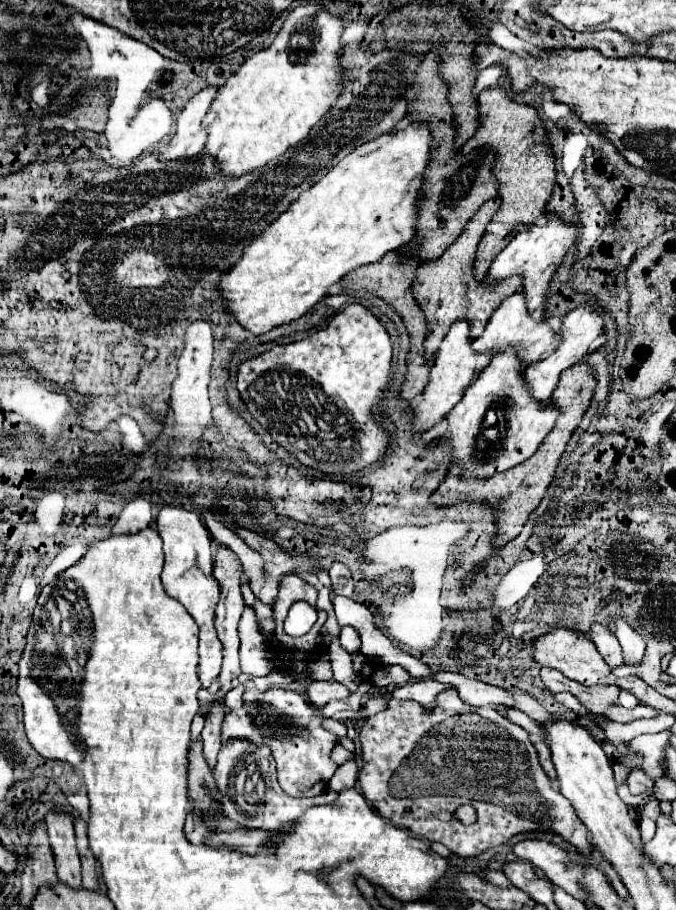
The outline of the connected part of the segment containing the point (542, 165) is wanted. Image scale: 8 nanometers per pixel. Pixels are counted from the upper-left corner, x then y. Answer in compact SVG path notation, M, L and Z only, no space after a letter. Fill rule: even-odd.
M489 87L479 93L479 113L483 117L481 127L461 147L461 151L469 153L473 147L491 145L497 153L497 161L493 167L501 183L499 189L501 207L489 221L475 257L475 277L481 281L487 275L487 267L491 267L495 255L499 255L499 251L507 247L507 243L515 237L515 233L541 217L545 205L551 199L557 171L555 171L555 153L549 145L549 133L545 129L545 121L539 119L539 111L535 109L535 105L521 105L513 101L503 87Z

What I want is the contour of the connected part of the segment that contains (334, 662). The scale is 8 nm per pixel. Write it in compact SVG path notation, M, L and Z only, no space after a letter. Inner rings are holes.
M333 637L327 651L331 657L331 669L333 669L333 679L337 679L339 683L343 683L349 691L355 691L357 685L361 683L361 679L357 677L357 673L353 671L353 657L349 651L345 651L341 647L341 643L337 641L339 637Z

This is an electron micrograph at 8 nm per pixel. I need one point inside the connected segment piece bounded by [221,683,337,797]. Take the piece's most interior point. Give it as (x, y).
(284, 720)

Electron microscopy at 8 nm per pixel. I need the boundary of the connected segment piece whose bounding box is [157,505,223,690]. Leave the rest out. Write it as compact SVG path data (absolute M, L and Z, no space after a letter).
M165 505L159 511L157 517L157 529L163 539L163 551L165 551L165 567L161 573L161 581L165 591L185 605L185 609L191 613L191 617L199 625L199 679L201 688L207 689L217 680L221 669L221 641L217 637L215 625L213 625L213 613L219 599L219 583L213 579L213 555L211 555L211 539L207 527L201 523L199 515L193 511L185 511L175 505Z

